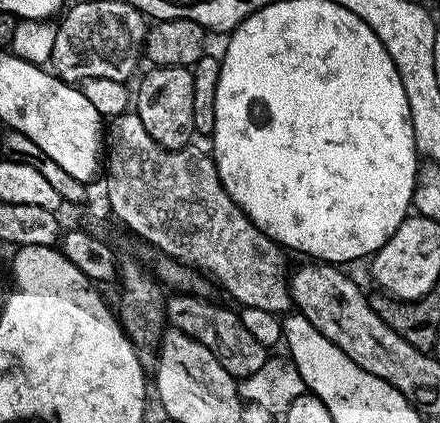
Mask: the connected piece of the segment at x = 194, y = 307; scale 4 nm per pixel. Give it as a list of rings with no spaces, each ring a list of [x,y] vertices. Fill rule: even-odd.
[[[179,291],[171,296],[168,296],[165,301],[166,324],[172,329],[184,332],[202,346],[209,347],[217,363],[221,363],[221,367],[225,367],[225,371],[229,371],[231,377],[242,379],[265,367],[269,359],[268,346],[257,343],[257,339],[249,335],[242,316],[238,312],[234,313],[223,305],[214,305],[211,299],[197,297],[187,291]]]

